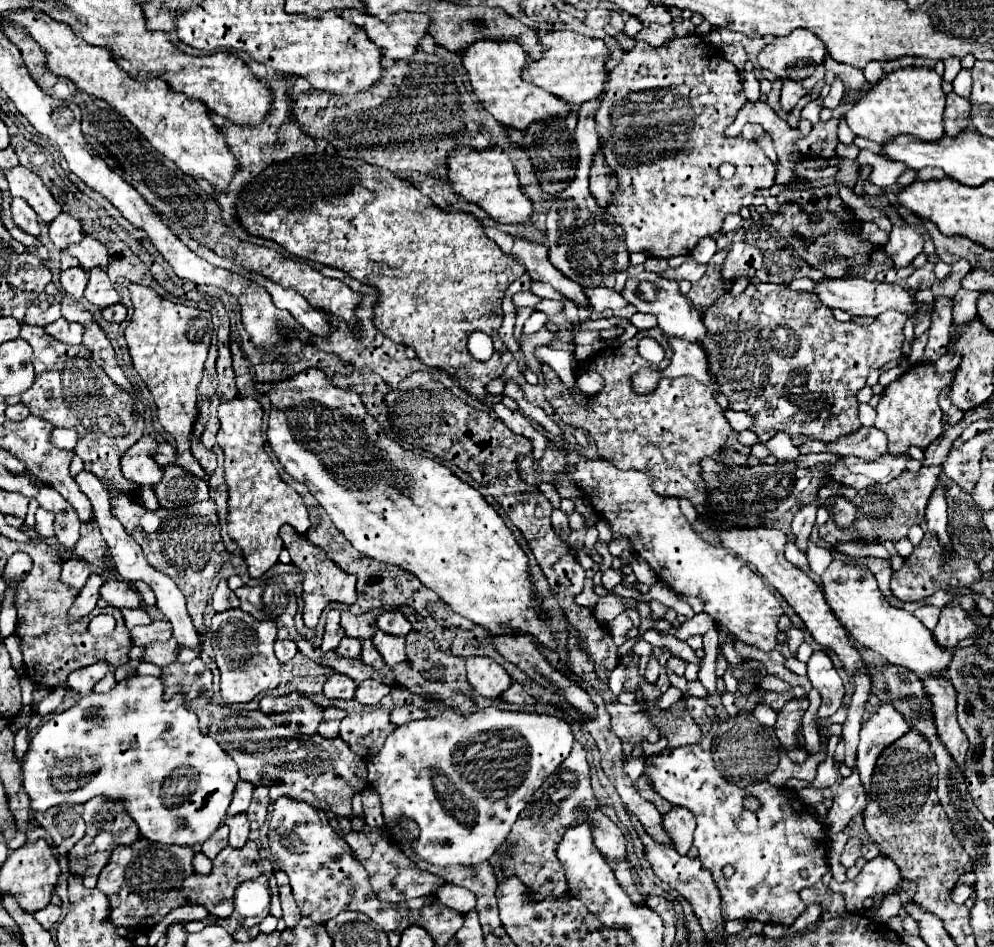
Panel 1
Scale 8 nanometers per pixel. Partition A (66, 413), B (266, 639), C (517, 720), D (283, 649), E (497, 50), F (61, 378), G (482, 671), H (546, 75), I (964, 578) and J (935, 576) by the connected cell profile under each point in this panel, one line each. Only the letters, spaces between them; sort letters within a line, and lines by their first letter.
A F
B
C
D
E
G
H
I J

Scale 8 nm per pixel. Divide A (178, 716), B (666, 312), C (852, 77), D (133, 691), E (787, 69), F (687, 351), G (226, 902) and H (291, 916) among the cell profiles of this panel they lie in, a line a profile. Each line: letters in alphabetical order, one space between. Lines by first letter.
A D
B
C
E
F
G
H

